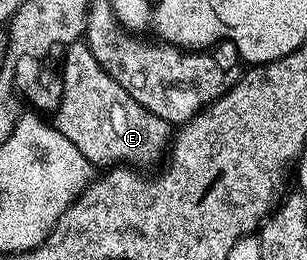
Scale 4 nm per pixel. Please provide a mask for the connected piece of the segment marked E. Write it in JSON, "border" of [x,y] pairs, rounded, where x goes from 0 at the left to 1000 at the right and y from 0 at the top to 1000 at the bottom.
{"border":[[[274,162],[225,173],[212,188],[215,235],[202,246],[202,388],[189,400],[189,462],[182,488],[287,623],[309,638],[476,638],[515,596],[544,581],[560,538],[560,485],[534,454],[508,454],[482,423],[469,423],[450,392],[430,381],[410,346],[300,223],[293,185]]]}

